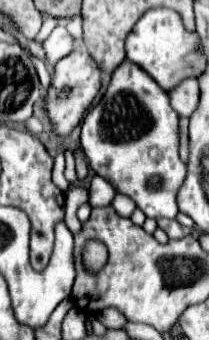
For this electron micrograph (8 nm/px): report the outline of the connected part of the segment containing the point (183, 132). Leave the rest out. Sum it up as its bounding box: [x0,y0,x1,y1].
[179,117,189,163]

